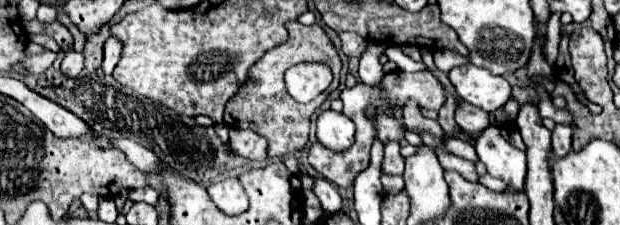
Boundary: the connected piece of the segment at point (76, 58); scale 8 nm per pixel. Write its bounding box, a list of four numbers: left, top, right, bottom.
[61,52,83,78]

